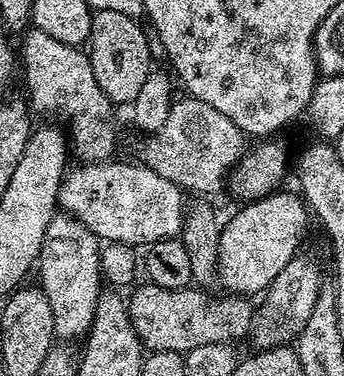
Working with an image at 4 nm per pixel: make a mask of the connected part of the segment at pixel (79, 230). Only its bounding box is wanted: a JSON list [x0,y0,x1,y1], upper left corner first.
[36,214,104,342]

